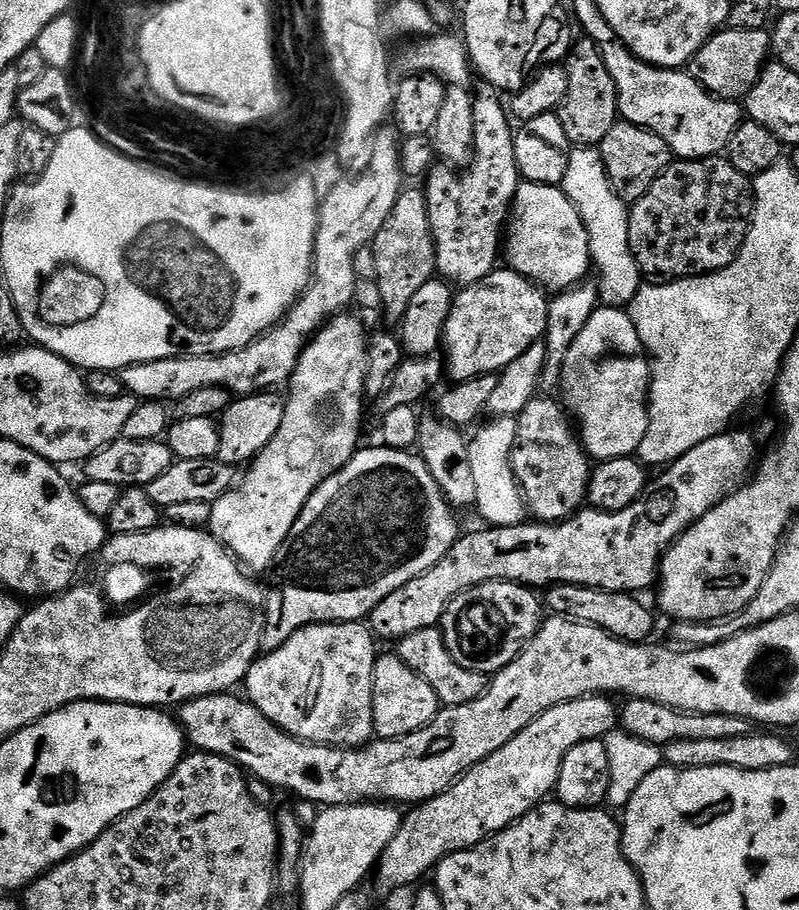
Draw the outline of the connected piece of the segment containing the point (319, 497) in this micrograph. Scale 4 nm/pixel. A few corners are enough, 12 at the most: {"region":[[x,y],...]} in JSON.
{"region":[[361,447],[276,551],[260,647],[363,621],[454,546],[411,451]]}

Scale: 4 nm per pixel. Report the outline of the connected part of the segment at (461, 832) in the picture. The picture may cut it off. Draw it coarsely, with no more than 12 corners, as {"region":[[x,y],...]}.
{"region":[[607,695],[548,708],[417,804],[374,869],[415,885],[556,787],[618,724]]}

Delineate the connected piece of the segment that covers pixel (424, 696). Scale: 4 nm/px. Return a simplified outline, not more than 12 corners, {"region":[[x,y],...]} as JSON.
{"region":[[399,656],[374,666],[374,733],[408,736],[441,710]]}

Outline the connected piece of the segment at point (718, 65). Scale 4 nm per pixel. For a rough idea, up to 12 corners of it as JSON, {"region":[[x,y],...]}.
{"region":[[725,27],[690,65],[707,92],[747,97],[770,56],[765,29]]}

